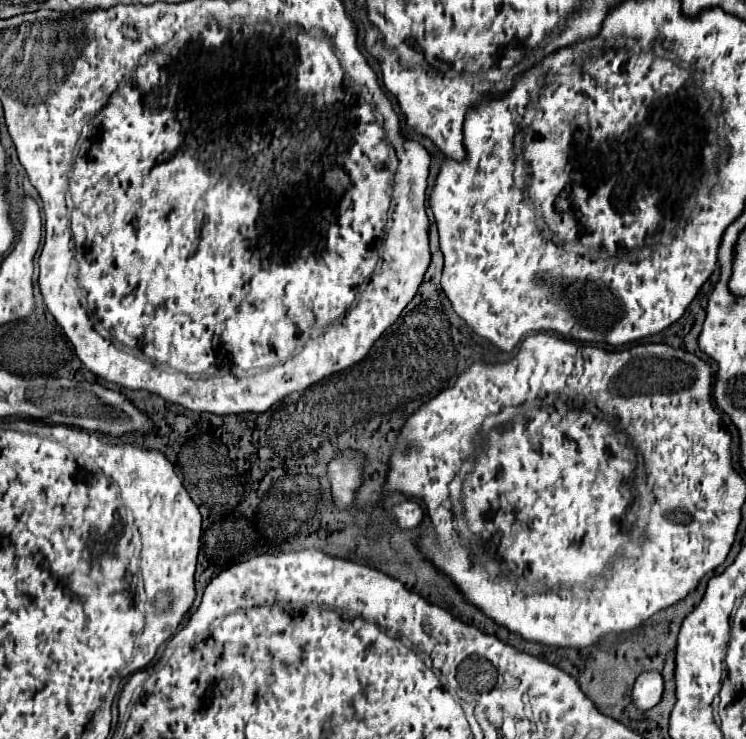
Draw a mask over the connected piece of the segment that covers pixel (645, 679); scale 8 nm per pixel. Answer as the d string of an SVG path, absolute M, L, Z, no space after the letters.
M642 672L632 688L632 700L640 710L650 710L660 702L662 676L658 672Z

